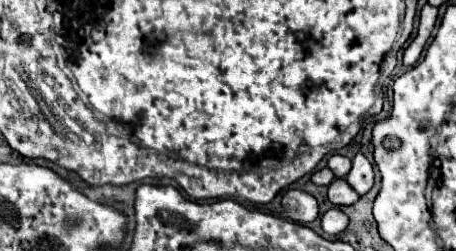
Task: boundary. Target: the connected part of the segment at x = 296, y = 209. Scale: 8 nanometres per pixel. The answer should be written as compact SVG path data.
M287 189L283 193L283 209L297 223L311 223L319 213L317 199L301 189Z

